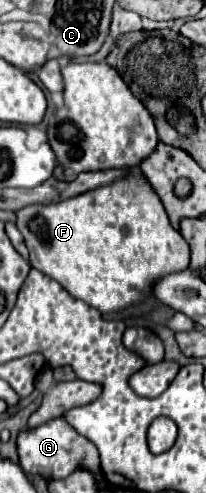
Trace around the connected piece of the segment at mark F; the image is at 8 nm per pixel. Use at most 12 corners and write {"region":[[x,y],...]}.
{"region":[[140,168],[16,212],[32,268],[116,312],[190,248]]}

